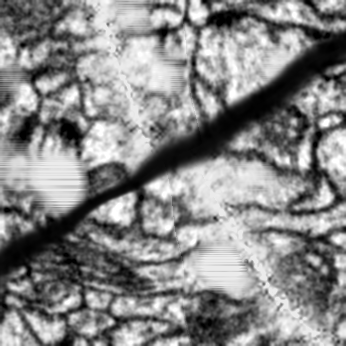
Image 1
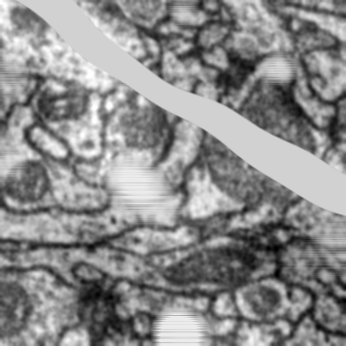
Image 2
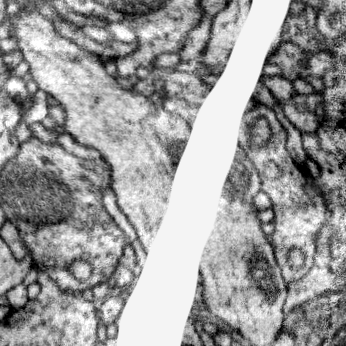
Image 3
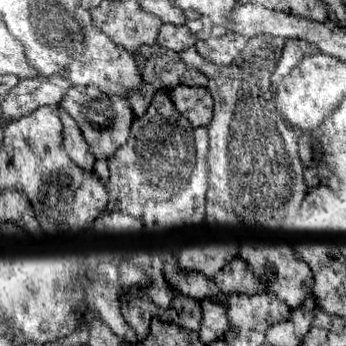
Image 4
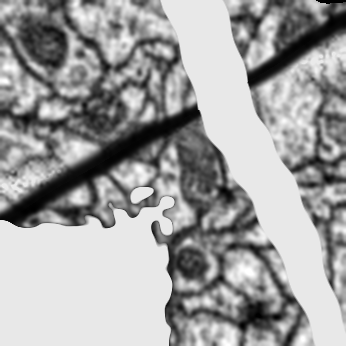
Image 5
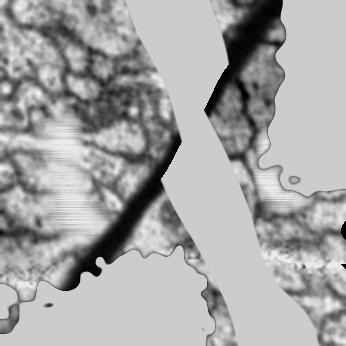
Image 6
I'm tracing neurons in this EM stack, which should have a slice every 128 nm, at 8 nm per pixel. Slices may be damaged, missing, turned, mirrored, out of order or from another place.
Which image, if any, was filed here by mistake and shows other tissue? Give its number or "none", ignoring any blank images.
3

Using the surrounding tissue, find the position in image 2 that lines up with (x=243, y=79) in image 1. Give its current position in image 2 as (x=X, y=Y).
(x=92, y=85)

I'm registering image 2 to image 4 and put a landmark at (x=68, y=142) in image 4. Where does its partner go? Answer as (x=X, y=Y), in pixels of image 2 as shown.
(x=39, y=133)

